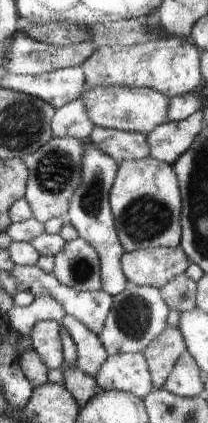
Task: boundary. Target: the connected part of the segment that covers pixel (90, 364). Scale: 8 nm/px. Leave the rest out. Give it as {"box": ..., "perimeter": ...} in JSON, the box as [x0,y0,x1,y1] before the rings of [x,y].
{"box":[60,314,109,378],"perimeter":[[[66,314],[60,323],[65,327],[76,345],[77,367],[87,376],[95,378],[109,356],[100,335],[91,331],[85,323],[81,323],[73,315]]]}

